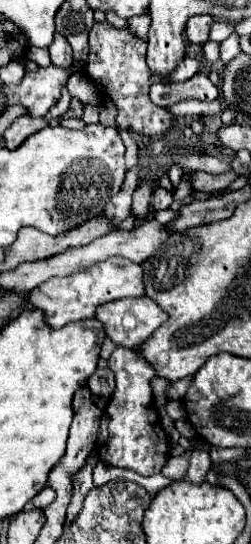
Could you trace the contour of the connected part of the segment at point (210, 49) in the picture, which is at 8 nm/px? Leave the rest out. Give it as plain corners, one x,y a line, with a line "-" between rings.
208,41
204,45
204,59
206,59
206,63
218,61
218,55
220,55
220,43
218,41

